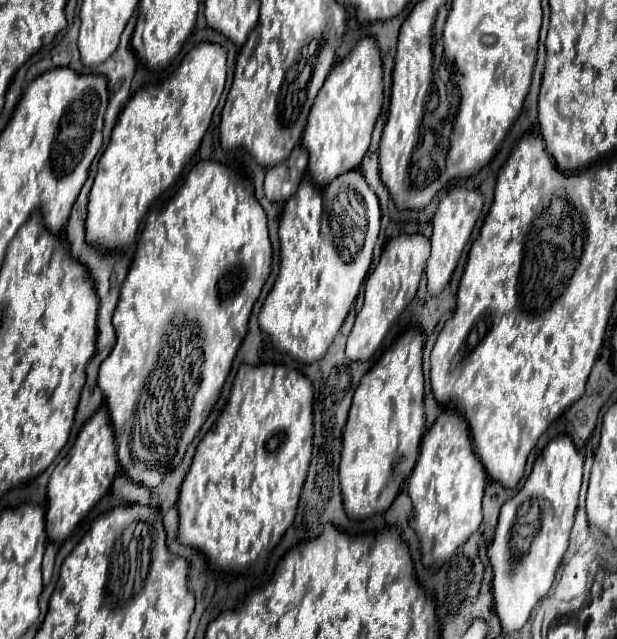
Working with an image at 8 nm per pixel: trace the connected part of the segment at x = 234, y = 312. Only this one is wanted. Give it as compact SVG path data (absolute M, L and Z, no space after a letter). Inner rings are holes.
M200 161L186 177L186 181L182 183L182 187L164 203L164 205L156 205L152 207L152 211L148 213L140 239L138 239L138 247L130 265L130 271L120 287L120 299L118 299L118 307L114 311L114 329L116 329L116 345L112 349L112 353L108 355L108 359L100 365L100 375L98 375L98 387L102 389L104 397L106 397L106 405L110 411L110 419L112 419L112 427L116 433L116 443L118 443L118 459L122 469L128 473L128 477L132 481L156 487L160 485L162 477L166 471L172 471L184 457L186 447L194 441L196 433L200 431L200 427L204 425L204 421L208 419L214 403L220 397L220 391L224 387L224 381L230 373L232 361L236 357L238 347L242 345L246 333L248 333L248 319L250 313L260 297L260 291L266 283L266 279L270 277L272 271L272 247L270 247L270 239L268 239L268 227L266 227L266 213L262 209L262 205L256 201L254 197L254 187L252 181L238 173L240 169L234 165L224 165L218 161Z

